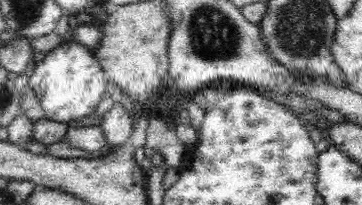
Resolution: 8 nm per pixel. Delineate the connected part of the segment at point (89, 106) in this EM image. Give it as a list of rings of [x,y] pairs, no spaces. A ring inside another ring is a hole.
[[[64,42],[45,54],[41,62],[32,65],[30,90],[38,96],[45,117],[60,123],[72,123],[88,115],[105,93],[107,77],[90,48],[76,42]]]

